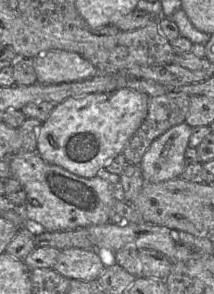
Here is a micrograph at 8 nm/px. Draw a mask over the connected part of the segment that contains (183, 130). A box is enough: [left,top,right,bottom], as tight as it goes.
[139,122,192,183]

